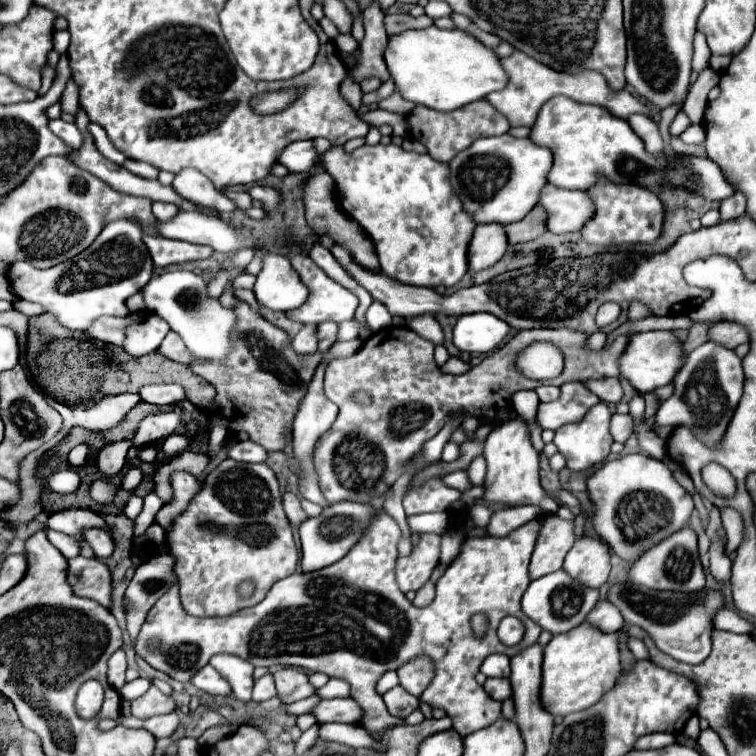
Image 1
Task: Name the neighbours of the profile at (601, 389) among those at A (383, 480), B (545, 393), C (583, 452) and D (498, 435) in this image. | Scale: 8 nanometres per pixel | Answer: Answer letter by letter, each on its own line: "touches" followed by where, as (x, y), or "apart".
A: touches (601, 378)
B: apart
C: touches (606, 402)
D: apart

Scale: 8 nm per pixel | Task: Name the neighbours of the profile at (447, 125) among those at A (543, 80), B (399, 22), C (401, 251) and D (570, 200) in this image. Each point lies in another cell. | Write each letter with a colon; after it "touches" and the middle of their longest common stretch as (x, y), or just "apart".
A: touches (498, 111)
B: apart
C: touches (436, 159)
D: apart

